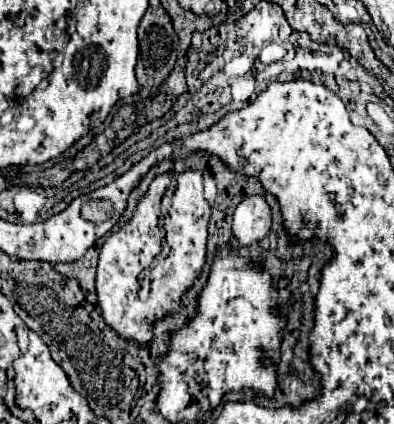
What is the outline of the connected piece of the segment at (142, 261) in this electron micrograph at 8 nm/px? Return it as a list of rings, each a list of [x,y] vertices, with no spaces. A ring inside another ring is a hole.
[[[184,170],[184,172],[164,172],[158,174],[152,182],[144,198],[138,202],[132,218],[112,236],[106,238],[100,248],[98,274],[96,274],[96,290],[100,298],[100,306],[104,312],[104,320],[124,338],[132,338],[140,344],[146,344],[152,338],[150,324],[164,316],[166,312],[176,312],[182,292],[194,284],[198,278],[204,258],[206,258],[206,236],[208,236],[208,220],[210,220],[210,204],[202,196],[202,172]],[[174,186],[172,198],[174,202],[166,216],[166,242],[170,252],[162,256],[160,244],[160,202],[168,190]],[[152,266],[152,298],[138,298],[138,280],[144,270]]]

